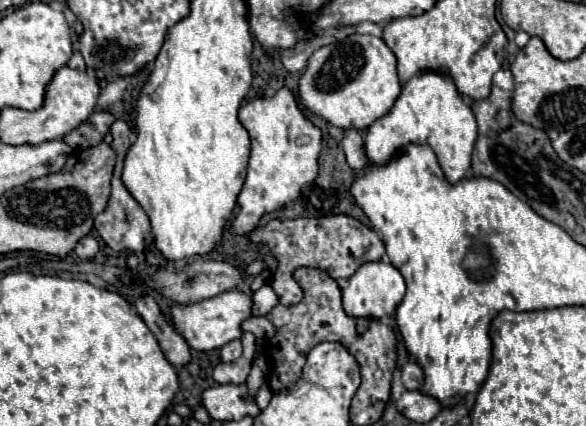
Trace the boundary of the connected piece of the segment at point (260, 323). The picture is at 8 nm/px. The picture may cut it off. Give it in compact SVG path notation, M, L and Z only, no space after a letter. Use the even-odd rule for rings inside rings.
M247 318L247 320L243 320L241 330L253 332L257 338L265 338L265 336L271 338L275 334L275 328L267 318Z

